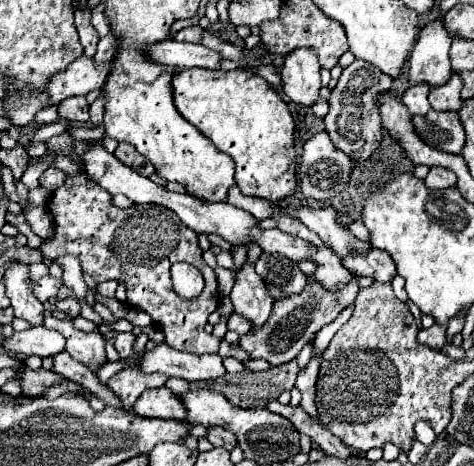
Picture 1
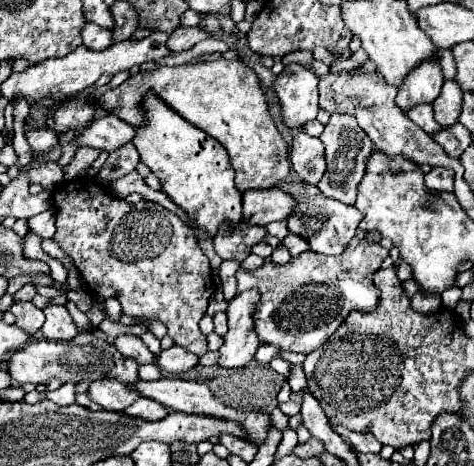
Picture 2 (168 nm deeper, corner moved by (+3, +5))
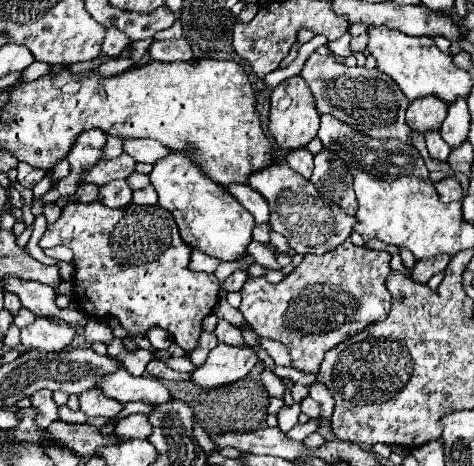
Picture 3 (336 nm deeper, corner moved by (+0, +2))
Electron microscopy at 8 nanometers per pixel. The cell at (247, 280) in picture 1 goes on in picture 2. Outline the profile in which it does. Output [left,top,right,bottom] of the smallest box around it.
[217,289,261,369]

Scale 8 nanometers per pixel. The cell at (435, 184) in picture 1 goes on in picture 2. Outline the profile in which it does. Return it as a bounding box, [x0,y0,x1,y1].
[425,167,453,191]

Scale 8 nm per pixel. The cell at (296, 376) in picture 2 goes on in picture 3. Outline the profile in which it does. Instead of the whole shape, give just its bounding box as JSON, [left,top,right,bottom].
[300,398,320,418]

